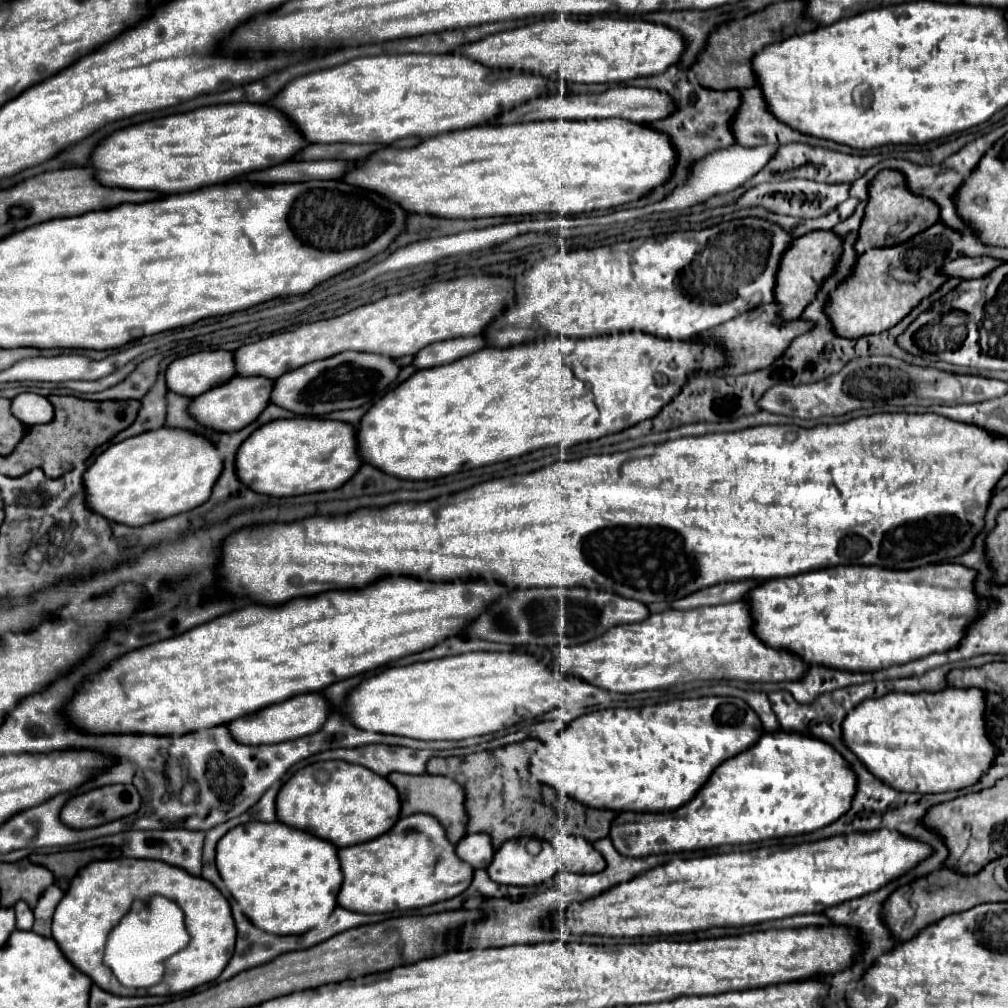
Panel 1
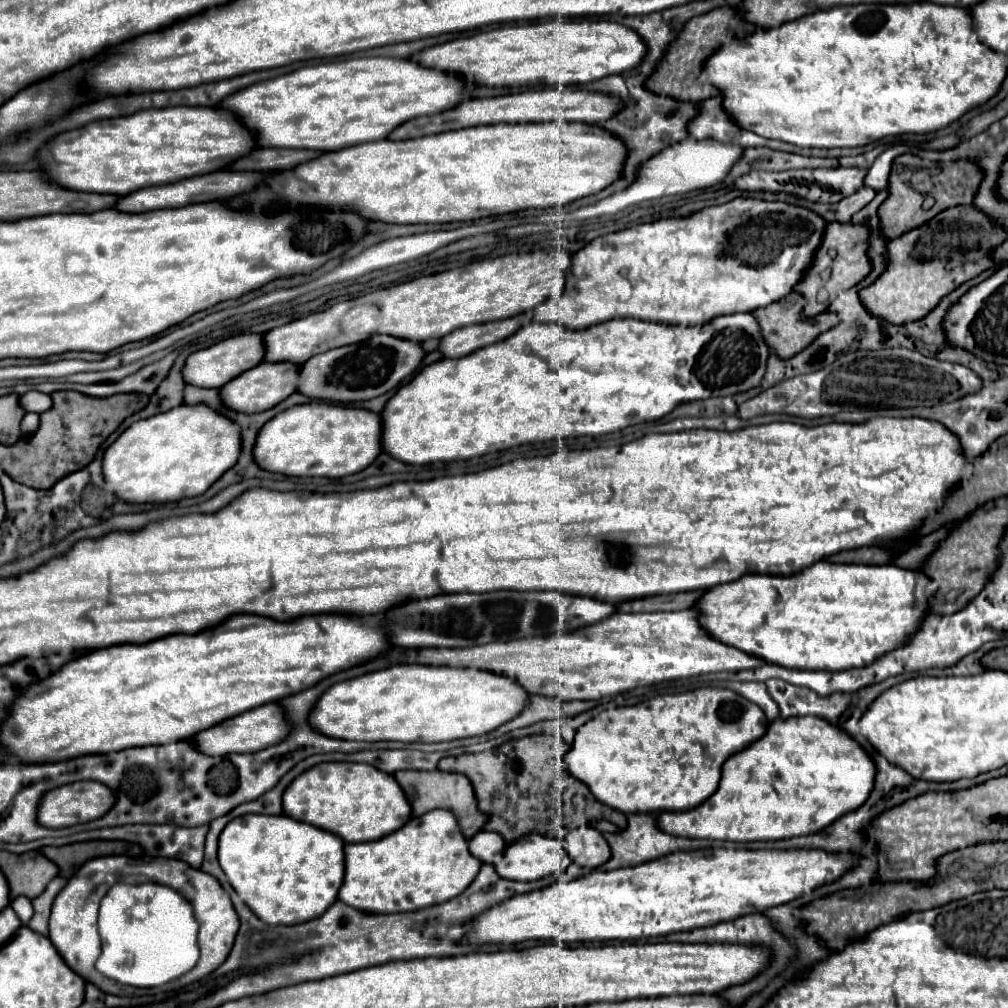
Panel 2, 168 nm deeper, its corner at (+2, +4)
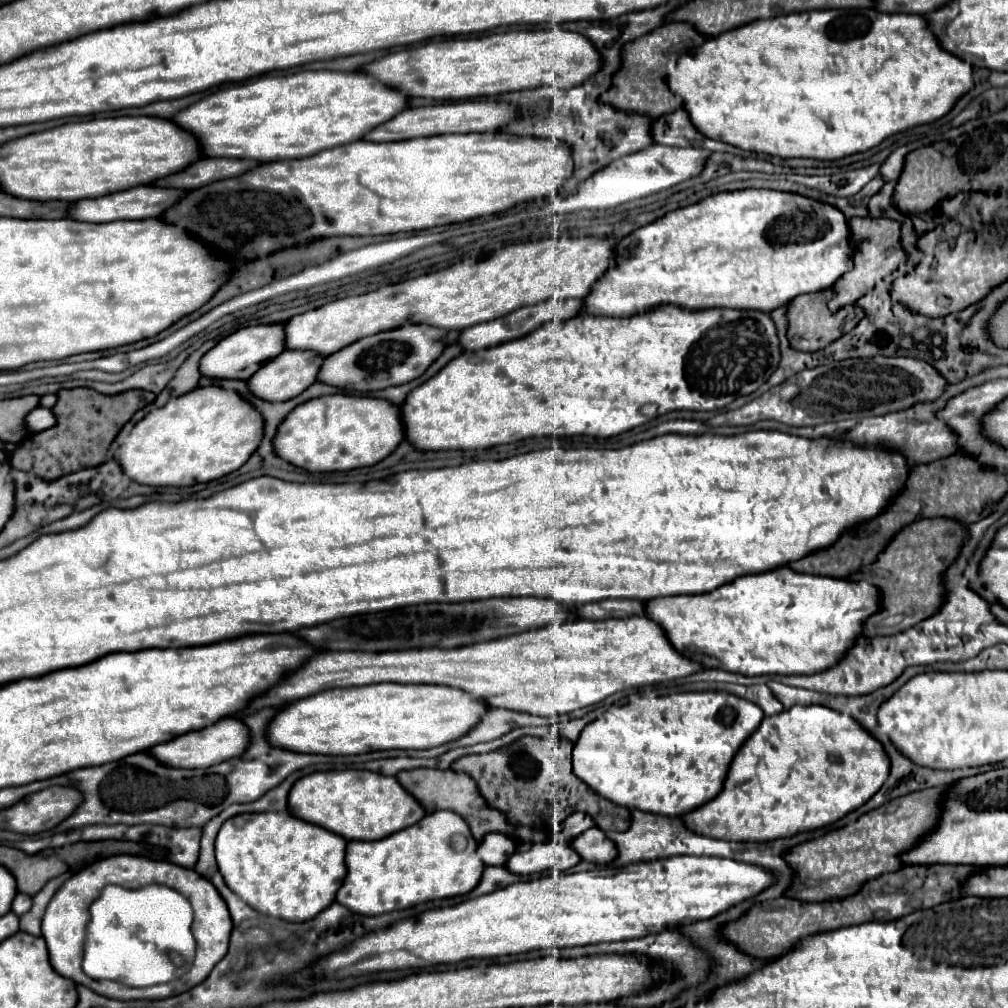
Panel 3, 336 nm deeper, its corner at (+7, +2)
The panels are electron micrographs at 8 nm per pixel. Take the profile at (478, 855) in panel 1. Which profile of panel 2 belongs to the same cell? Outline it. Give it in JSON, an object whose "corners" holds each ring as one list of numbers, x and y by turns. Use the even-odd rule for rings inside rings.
{"corners":[[479,831,469,841,469,851,483,863,495,863,495,859,505,851,505,847,505,839,493,831]]}

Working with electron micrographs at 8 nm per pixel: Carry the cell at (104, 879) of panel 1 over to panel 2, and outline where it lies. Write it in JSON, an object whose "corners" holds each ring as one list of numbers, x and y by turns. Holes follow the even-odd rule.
{"corners":[[109,855,105,857,95,857,87,861,71,879,69,883,61,889,61,893,53,901,51,909,51,919,49,919,49,939,53,941,55,949,61,953,65,963,81,977,97,985,103,993,111,995,123,995,123,987,109,981,107,977,101,977,97,969,93,969,93,961,101,955,101,939,97,931,97,911,99,911,99,901,105,897,109,887,113,887,117,881,125,883,161,883,169,885,175,891,179,891,185,899,191,901,195,909,195,917,199,921,199,947,201,947,201,957,197,965,185,973,183,977,175,979,169,983,173,989,181,989,185,985,191,985,195,981,205,979,209,973,213,973,229,955,235,935,239,931,239,917,231,905,231,899,227,891,219,885,219,881,213,875,207,875,199,869,193,869,191,865,185,865,185,861,173,858,153,857,143,855,140,857,129,857,128,855]]}

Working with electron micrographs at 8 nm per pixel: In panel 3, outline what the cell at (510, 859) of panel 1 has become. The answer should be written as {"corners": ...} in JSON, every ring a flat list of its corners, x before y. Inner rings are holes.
{"corners":[[548,841,548,843,520,843,508,863,504,865,514,875,532,875,542,871,566,871,580,861,576,851,570,847]]}

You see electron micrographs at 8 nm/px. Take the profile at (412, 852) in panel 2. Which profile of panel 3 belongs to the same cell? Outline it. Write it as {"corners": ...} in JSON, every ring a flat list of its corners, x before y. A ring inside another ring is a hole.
{"corners":[[434,811,420,823,380,841,356,841,346,847,348,875,336,893,336,901,360,915,382,915,408,909,426,901,466,895,476,887,484,863,476,855,476,841,466,821,454,811],[462,833,468,839,464,851,454,851,450,837]]}

